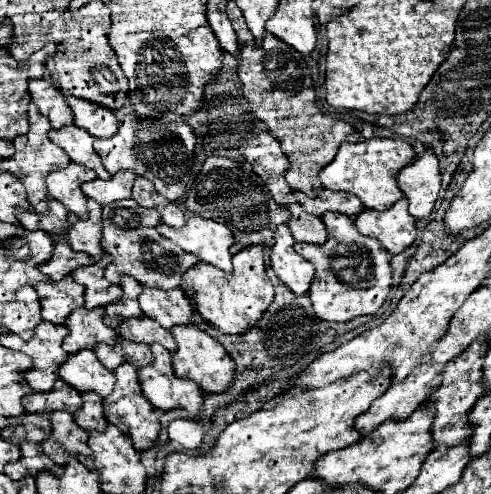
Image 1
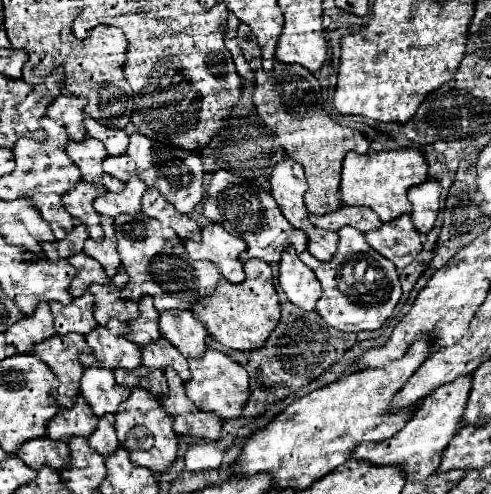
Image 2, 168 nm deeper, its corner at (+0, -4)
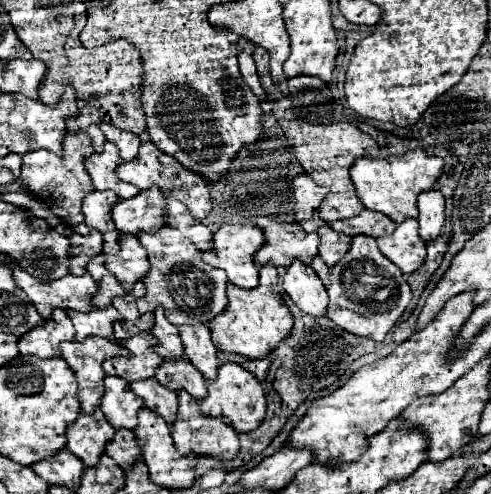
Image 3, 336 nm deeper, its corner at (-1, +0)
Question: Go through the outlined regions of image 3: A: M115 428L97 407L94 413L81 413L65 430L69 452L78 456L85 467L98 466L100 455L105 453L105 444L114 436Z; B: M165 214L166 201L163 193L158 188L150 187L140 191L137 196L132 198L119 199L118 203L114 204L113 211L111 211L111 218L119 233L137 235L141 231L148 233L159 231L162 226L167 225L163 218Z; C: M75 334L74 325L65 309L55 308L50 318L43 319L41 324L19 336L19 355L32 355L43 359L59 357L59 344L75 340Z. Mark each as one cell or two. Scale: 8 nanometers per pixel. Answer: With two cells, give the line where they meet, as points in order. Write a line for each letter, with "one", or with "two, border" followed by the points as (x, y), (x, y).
A: one
B: one
C: one

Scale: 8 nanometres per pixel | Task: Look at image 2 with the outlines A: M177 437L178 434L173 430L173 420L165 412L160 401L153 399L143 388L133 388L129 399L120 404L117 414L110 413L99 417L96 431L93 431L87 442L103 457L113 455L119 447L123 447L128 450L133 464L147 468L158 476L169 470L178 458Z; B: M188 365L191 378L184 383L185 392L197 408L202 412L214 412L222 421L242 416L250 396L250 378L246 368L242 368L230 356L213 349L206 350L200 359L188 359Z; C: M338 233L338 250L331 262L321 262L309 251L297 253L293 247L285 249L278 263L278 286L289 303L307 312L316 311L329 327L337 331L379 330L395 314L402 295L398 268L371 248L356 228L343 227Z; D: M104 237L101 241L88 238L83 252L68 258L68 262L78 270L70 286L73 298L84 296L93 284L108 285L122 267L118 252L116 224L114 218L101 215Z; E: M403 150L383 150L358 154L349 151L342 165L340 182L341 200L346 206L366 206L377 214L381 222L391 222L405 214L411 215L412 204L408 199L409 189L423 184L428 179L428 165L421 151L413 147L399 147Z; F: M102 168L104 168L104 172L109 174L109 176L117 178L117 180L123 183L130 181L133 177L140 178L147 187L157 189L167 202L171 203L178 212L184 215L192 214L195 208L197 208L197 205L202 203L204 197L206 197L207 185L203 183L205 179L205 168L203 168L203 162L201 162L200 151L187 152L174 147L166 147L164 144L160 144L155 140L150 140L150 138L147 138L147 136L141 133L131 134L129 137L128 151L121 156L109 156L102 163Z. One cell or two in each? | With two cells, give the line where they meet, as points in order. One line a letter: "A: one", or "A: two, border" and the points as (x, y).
A: two, border (115, 415), (114, 429), (120, 446)
B: one
C: two, border (298, 253), (298, 257), (313, 273), (321, 286), (322, 293), (315, 304), (316, 310)
D: two, border (83, 252), (92, 257), (110, 278)
E: one
F: one

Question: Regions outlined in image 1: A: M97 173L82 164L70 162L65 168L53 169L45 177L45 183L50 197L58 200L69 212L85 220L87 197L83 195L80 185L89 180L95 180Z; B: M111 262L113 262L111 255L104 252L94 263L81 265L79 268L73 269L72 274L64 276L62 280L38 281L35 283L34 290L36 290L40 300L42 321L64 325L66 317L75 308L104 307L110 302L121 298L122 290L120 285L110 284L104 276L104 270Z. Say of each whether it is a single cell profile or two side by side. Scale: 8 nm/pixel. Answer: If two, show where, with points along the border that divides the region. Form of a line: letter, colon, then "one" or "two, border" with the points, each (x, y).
A: one
B: two, border (69, 275), (85, 288), (83, 293), (84, 306)

